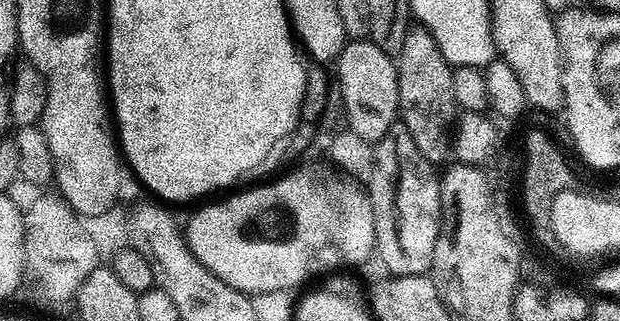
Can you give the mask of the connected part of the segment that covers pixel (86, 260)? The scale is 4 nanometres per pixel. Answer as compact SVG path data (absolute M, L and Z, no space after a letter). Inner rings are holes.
M52 194L26 207L23 216L23 264L30 281L32 278L43 289L45 297L55 302L70 303L79 293L85 276L100 265L101 256L93 240L89 240L80 215L62 197Z

